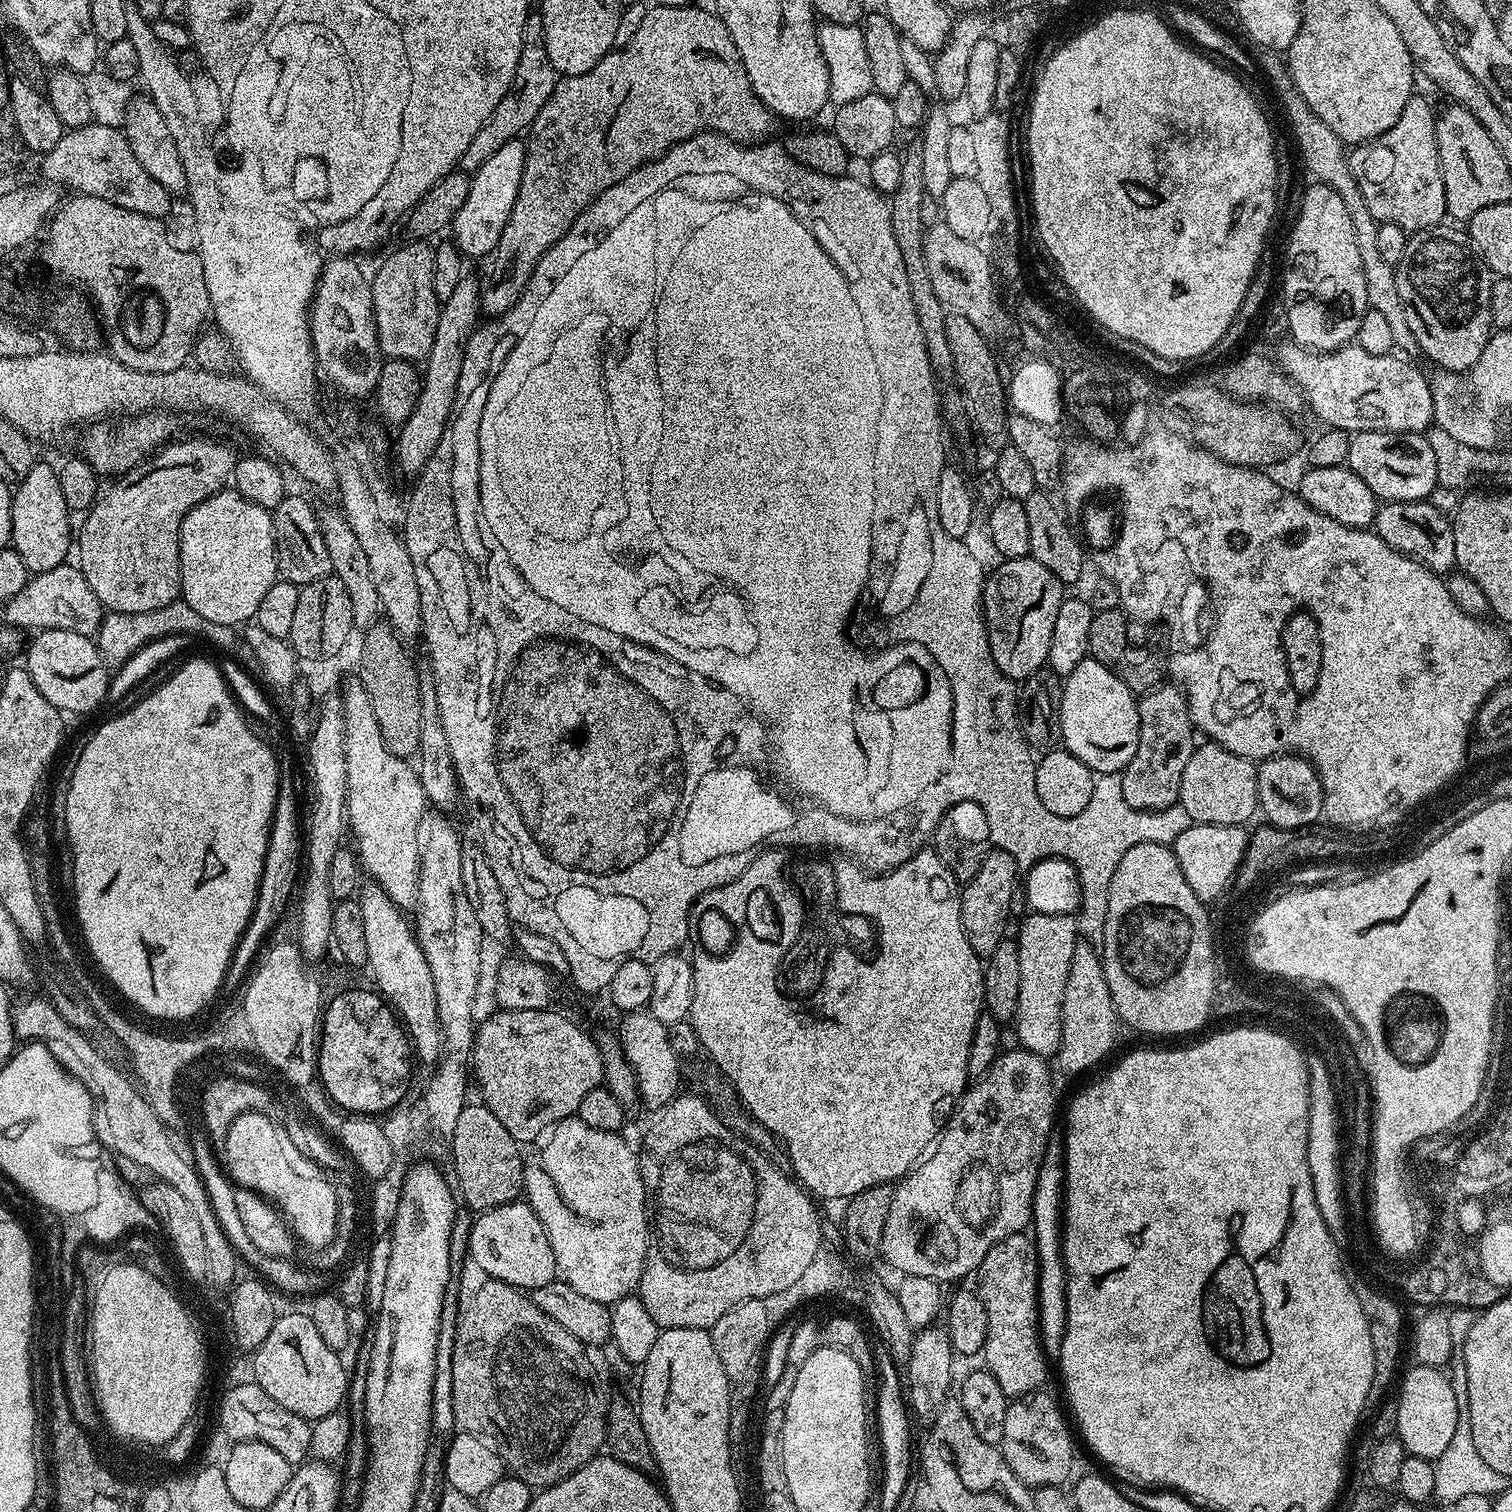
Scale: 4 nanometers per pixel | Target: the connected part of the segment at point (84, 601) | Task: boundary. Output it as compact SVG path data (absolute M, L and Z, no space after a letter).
M72 562L54 566L54 570L35 573L28 584L22 586L22 590L18 590L14 598L6 601L3 608L3 623L12 624L15 628L70 630L74 634L90 637L95 637L106 615L106 609L100 603L98 594L90 590L90 582L86 582L83 572Z

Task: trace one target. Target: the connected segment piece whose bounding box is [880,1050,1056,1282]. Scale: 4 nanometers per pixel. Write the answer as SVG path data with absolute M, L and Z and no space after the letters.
M1015 1050L1016 1052L1005 1051L996 1057L996 1061L988 1067L986 1075L979 1077L960 1097L960 1101L953 1108L948 1123L944 1125L944 1131L940 1133L935 1141L934 1150L929 1151L913 1167L907 1176L903 1177L895 1185L890 1202L890 1214L886 1214L886 1226L882 1230L880 1246L885 1251L885 1262L892 1270L904 1276L921 1276L930 1278L937 1282L944 1280L960 1280L963 1276L971 1277L977 1271L986 1258L990 1246L994 1246L1002 1238L1013 1236L1019 1232L1024 1232L1029 1227L1032 1218L1032 1199L1034 1198L1034 1186L1038 1178L1040 1163L1044 1157L1044 1151L1048 1145L1048 1140L1054 1135L1052 1123L1056 1120L1056 1096L1052 1093L1052 1076L1048 1073L1045 1057L1036 1056L1033 1052Z

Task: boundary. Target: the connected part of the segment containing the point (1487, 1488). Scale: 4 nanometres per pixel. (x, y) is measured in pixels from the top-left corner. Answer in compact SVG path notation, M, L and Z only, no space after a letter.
M1456 1362L1451 1365L1451 1368L1450 1379L1454 1386L1454 1394L1458 1398L1458 1430L1454 1430L1454 1438L1450 1440L1450 1446L1446 1446L1443 1454L1434 1461L1436 1465L1435 1499L1445 1500L1445 1505L1448 1506L1455 1504L1458 1498L1466 1494L1482 1494L1495 1498L1510 1487L1509 1477L1498 1474L1498 1470L1490 1470L1490 1466L1482 1462L1478 1450L1474 1450L1474 1438L1470 1434L1470 1398L1466 1388L1466 1366L1463 1362Z

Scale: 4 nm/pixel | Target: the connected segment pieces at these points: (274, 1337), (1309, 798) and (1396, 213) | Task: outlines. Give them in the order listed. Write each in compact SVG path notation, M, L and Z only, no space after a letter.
M288 1310L277 1315L274 1330L266 1334L266 1342L256 1349L250 1369L251 1379L278 1406L286 1406L304 1420L315 1422L326 1414L337 1411L348 1392L348 1372L340 1361L341 1353L322 1340L318 1327L303 1311Z
M1285 754L1283 756L1269 756L1267 760L1259 761L1256 769L1258 778L1259 811L1273 828L1306 828L1315 825L1321 819L1324 810L1324 787L1320 784L1320 776L1316 768L1303 756Z
M1414 94L1406 102L1406 110L1382 134L1378 139L1371 141L1363 149L1364 157L1358 166L1358 181L1361 192L1364 195L1366 206L1369 207L1370 214L1378 222L1385 224L1397 224L1402 226L1405 232L1411 234L1421 232L1423 228L1435 228L1441 223L1440 219L1445 219L1448 207L1446 206L1446 190L1444 189L1444 179L1440 169L1440 155L1438 154L1438 138L1436 137L1437 113L1432 112L1432 104L1426 97Z

